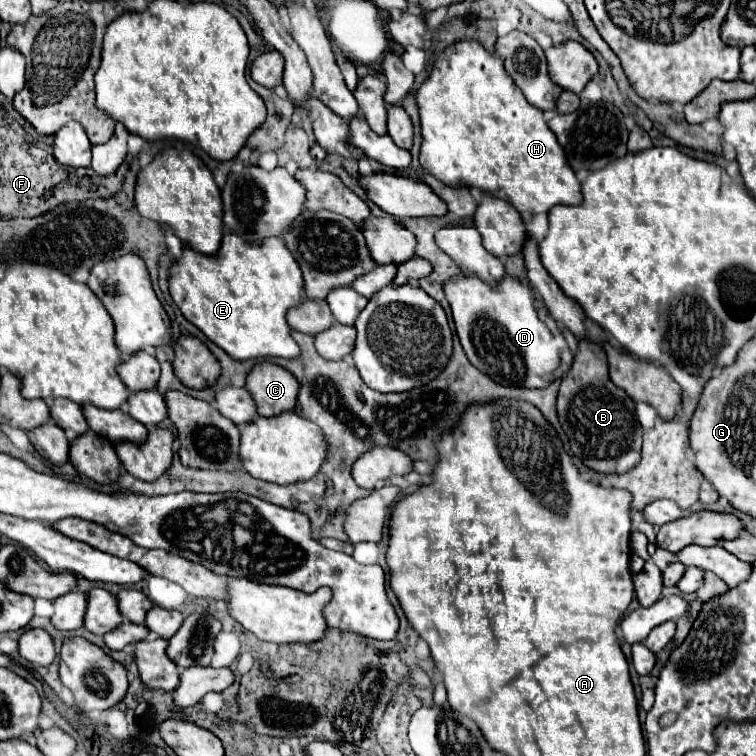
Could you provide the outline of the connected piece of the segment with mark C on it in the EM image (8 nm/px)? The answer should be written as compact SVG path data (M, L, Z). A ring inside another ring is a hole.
M272 363L256 365L246 379L246 389L252 393L262 417L294 411L298 405L300 383L286 369Z

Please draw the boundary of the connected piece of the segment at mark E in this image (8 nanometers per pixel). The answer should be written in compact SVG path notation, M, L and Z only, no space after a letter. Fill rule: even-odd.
M224 235L216 255L202 255L184 247L182 259L170 269L170 295L182 315L236 361L300 357L286 313L302 305L304 279L300 265L280 237L252 245L242 237Z

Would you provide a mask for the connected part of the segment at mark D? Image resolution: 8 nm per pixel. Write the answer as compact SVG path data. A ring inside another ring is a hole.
M468 275L464 279L454 279L444 285L446 299L452 307L452 317L456 323L456 331L460 337L460 343L466 351L466 357L470 363L480 369L484 375L488 375L494 383L504 387L526 387L526 389L544 389L558 377L566 375L566 371L572 367L572 353L568 351L568 345L562 337L562 331L556 327L556 323L544 323L548 313L544 309L544 303L540 297L520 281L506 275L504 283L498 285L498 289L492 289L490 285L482 285L480 279Z

